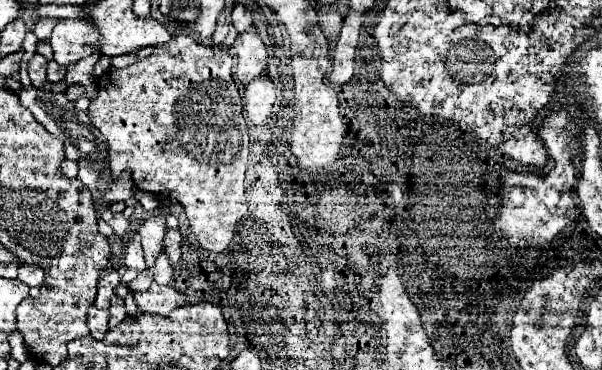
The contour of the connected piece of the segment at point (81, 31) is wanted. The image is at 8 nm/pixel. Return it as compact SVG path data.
M59 19L49 39L55 61L63 67L99 51L101 35L89 19Z

